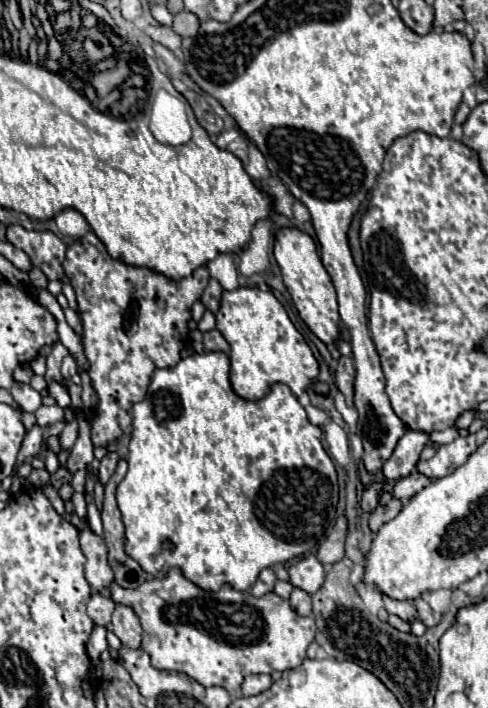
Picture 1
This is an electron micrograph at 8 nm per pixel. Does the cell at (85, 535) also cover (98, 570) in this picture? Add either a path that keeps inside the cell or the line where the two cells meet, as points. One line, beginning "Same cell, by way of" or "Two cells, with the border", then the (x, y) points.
Same cell, by way of (91, 551)

